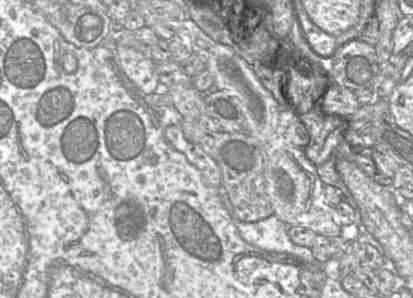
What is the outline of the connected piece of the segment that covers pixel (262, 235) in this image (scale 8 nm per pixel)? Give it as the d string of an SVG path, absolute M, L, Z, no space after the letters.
M226 195L222 202L240 237L248 244L268 252L289 253L307 263L319 263L310 248L296 245L288 235L288 226L275 215L256 222L240 220Z

